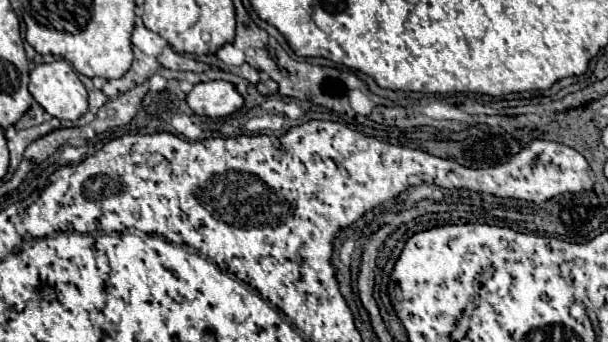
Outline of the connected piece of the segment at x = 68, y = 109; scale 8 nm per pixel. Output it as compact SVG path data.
M67 60L35 66L29 92L45 112L59 120L77 120L87 112L87 90Z

